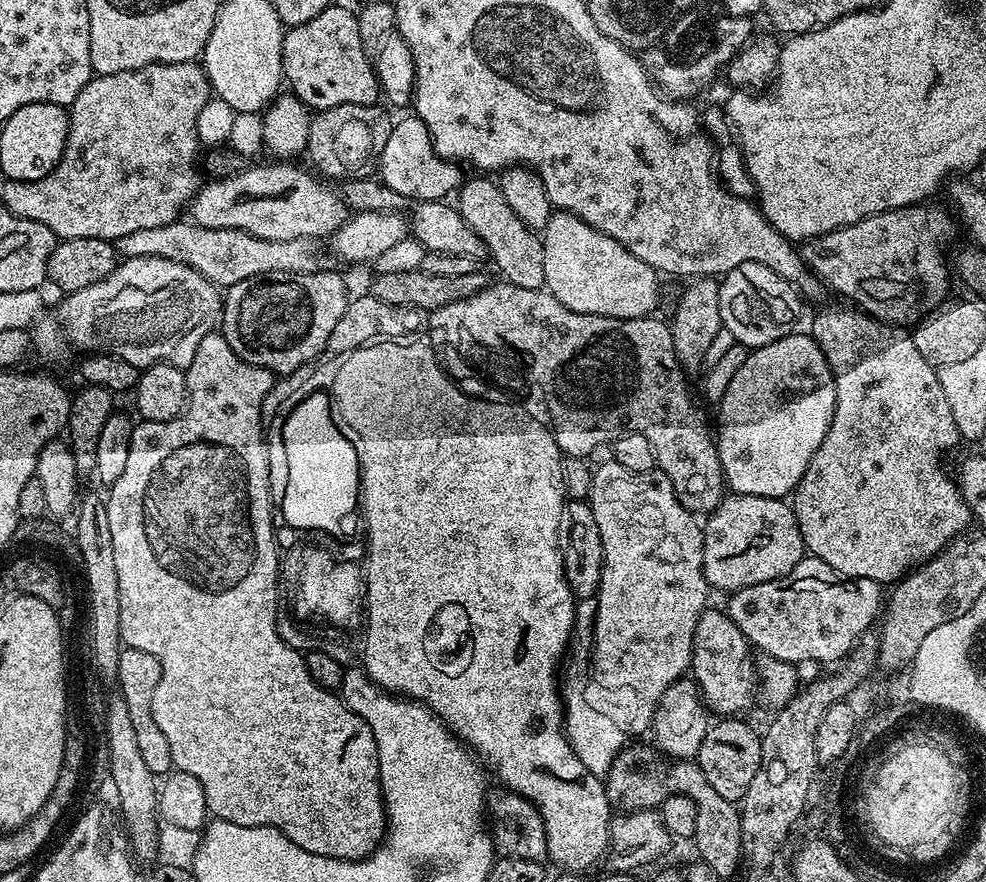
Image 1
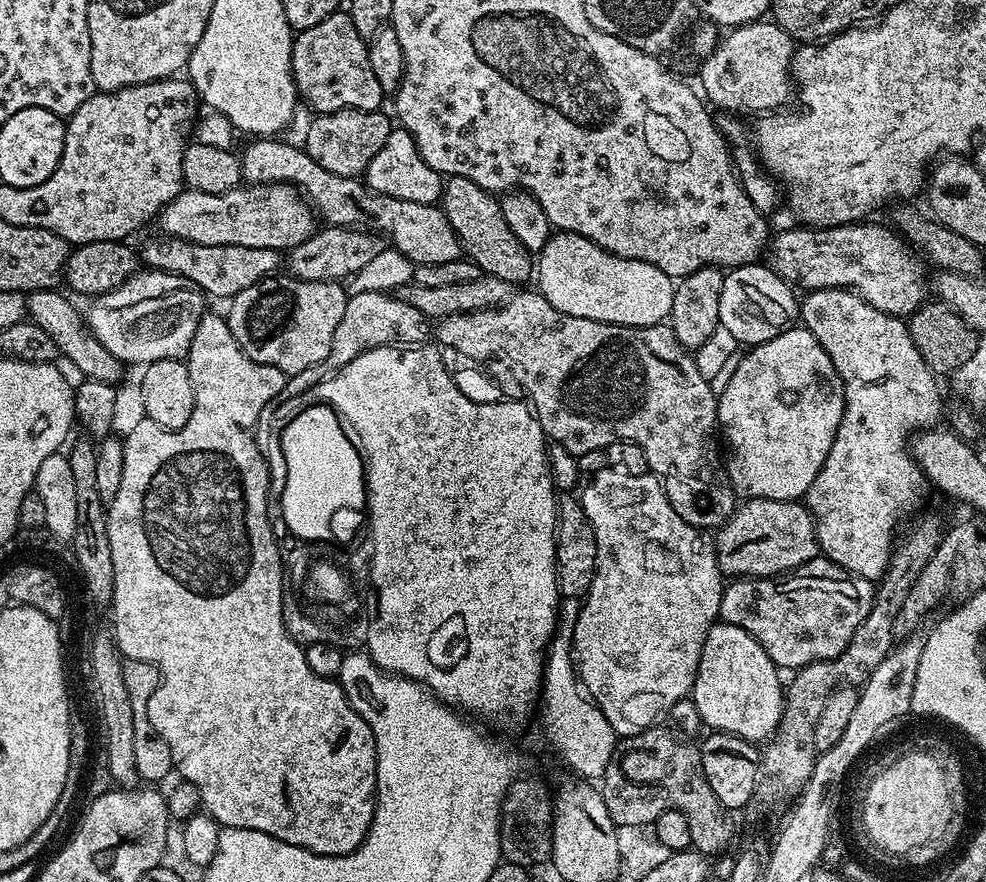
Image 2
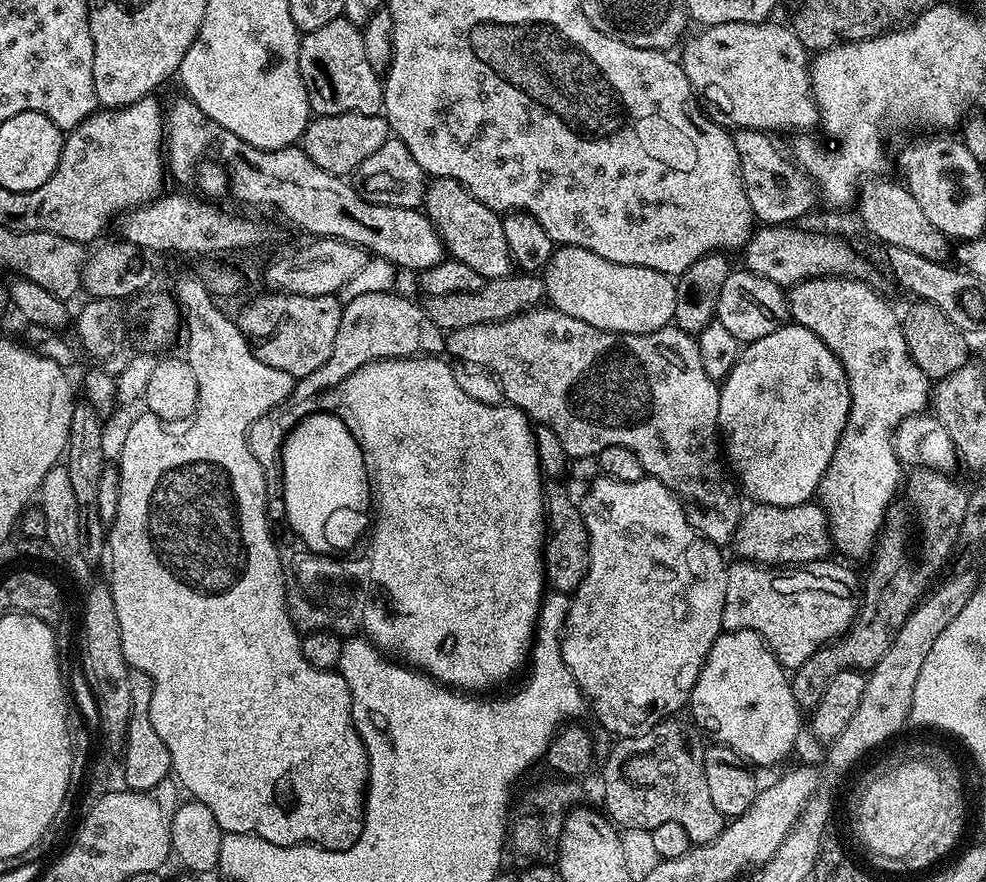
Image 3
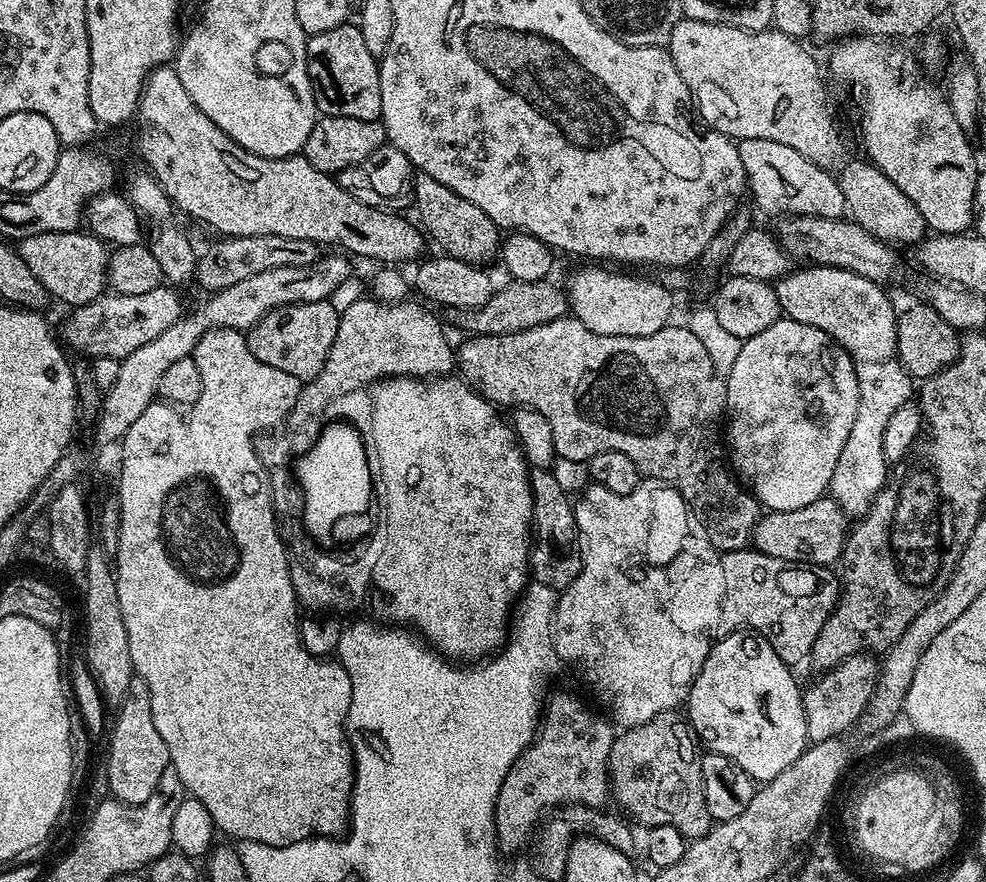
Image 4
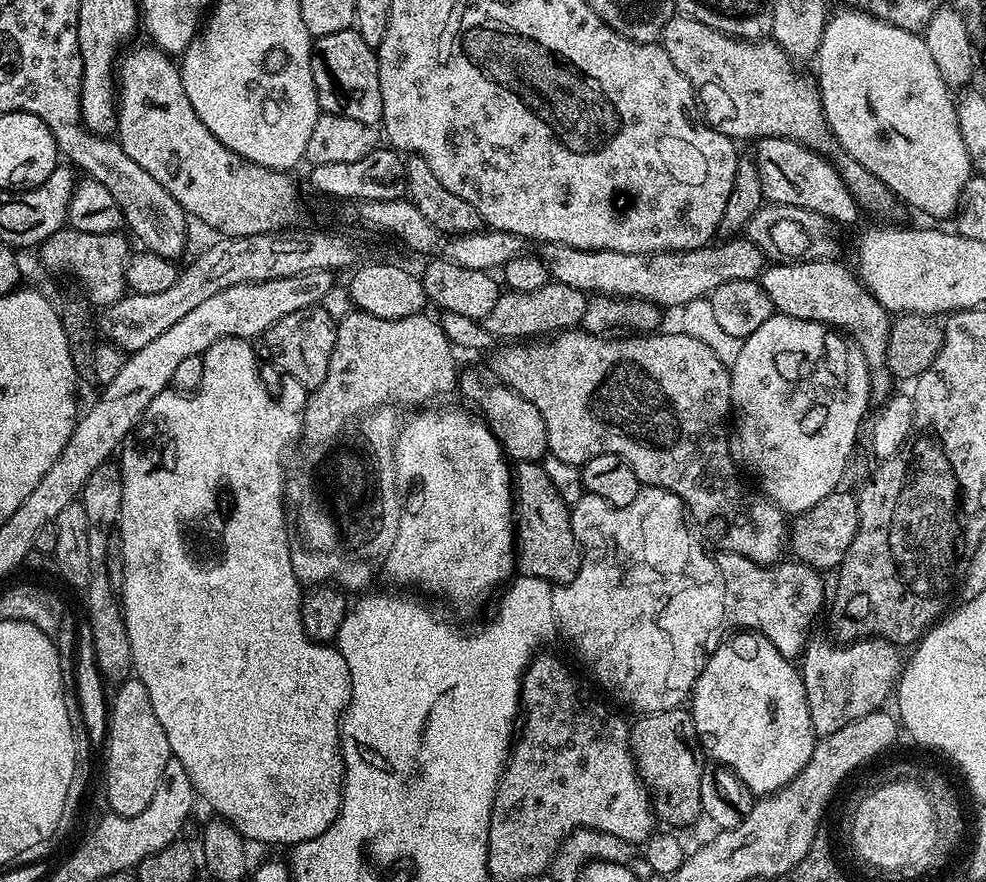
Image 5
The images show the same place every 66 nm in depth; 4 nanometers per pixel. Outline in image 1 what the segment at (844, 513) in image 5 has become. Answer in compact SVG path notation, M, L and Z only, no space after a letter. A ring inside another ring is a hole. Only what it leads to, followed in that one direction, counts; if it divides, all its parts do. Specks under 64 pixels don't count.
M754 494L725 495L713 512L707 513L702 524L704 545L702 546L702 566L709 589L716 588L723 594L731 594L758 586L762 582L780 580L798 562L803 560L806 549L802 542L802 530L798 530L798 518L794 514L791 503L787 499L775 496L755 496Z

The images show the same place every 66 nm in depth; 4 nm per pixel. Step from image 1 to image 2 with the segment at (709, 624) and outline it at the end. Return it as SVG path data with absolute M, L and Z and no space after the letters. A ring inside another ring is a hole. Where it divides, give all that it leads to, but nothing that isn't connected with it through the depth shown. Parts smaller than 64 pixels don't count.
M717 622L706 634L706 642L702 646L702 654L698 662L696 680L692 684L690 701L696 707L705 729L714 732L729 732L744 740L767 742L776 733L784 710L785 685L780 684L781 669L766 654L766 650L742 626Z

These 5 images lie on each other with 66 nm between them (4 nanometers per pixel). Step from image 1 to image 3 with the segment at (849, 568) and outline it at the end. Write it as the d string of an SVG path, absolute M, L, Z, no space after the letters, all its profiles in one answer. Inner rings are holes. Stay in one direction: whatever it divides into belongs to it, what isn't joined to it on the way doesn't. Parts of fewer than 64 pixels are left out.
M819 276L794 284L786 292L791 319L822 338L838 362L842 362L848 375L850 414L842 438L838 438L834 458L830 458L830 466L826 466L826 474L822 474L818 489L818 503L828 516L828 531L832 534L835 551L844 556L860 556L864 547L866 552L875 541L877 532L884 525L884 515L902 487L902 465L894 454L892 435L902 420L925 411L930 404L930 381L914 363L906 346L901 313L895 312L864 282L860 278Z

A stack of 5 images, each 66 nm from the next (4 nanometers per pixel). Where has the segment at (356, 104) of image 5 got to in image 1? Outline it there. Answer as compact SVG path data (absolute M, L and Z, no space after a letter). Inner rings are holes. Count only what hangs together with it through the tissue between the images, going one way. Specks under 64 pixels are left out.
M333 6L322 10L318 18L302 22L284 33L282 42L282 66L284 80L290 87L291 95L296 96L310 110L323 110L347 104L375 104L381 99L380 82L376 79L376 69L369 53L364 51L362 38L358 38L358 22L353 9Z

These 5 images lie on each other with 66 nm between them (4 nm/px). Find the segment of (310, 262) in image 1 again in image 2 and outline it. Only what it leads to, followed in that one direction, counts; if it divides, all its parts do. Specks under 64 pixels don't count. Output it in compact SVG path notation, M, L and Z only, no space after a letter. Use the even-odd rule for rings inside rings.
M161 235L160 240L148 240L144 249L139 249L138 256L149 269L157 272L178 274L187 280L193 280L201 292L212 296L231 298L238 295L246 286L254 286L275 273L281 267L281 253L272 248L254 246L202 246L177 236ZM212 295L212 296L211 296Z

